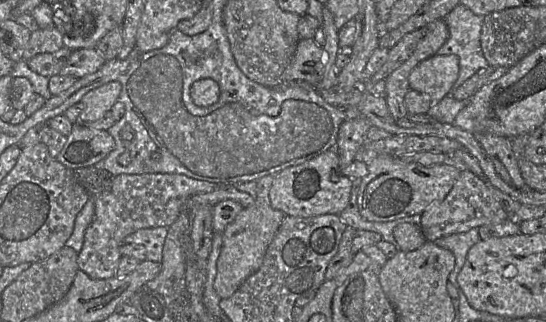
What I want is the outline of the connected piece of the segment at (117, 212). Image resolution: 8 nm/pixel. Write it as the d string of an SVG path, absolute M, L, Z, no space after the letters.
M179 174L115 176L109 190L92 197L95 206L94 218L85 231L83 247L78 253L79 270L95 280L115 277L122 258L120 248L127 236L141 229L168 228L185 210L185 205L190 198L236 185L218 185Z

